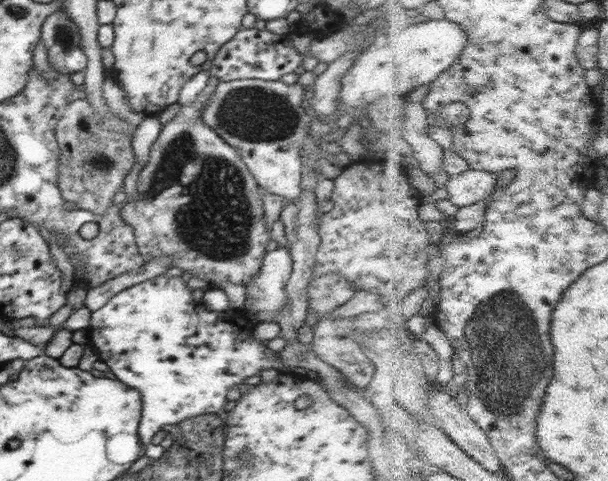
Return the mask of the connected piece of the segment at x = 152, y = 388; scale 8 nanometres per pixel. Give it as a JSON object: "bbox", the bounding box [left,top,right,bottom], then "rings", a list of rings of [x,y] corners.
{"bbox":[87,276,278,448],"rings":[[[157,276],[143,283],[135,284],[133,287],[128,287],[114,296],[111,296],[109,302],[92,313],[90,328],[87,331],[89,333],[89,343],[97,352],[99,358],[101,358],[101,361],[105,362],[105,364],[109,366],[109,369],[115,373],[116,379],[120,383],[126,384],[129,388],[134,388],[136,391],[139,391],[143,405],[138,432],[139,440],[141,440],[141,444],[146,448],[148,443],[151,442],[151,439],[153,439],[155,433],[161,431],[165,425],[175,425],[179,422],[191,419],[191,417],[197,417],[197,415],[217,414],[229,403],[227,393],[229,393],[233,387],[238,385],[243,387],[243,381],[245,381],[245,379],[249,379],[253,376],[260,376],[263,369],[277,369],[275,364],[278,357],[276,357],[275,352],[267,347],[267,342],[260,341],[256,337],[254,333],[256,325],[257,324],[255,322],[253,323],[242,311],[210,311],[203,303],[193,299],[192,290],[187,288],[187,284],[181,276]]]}

